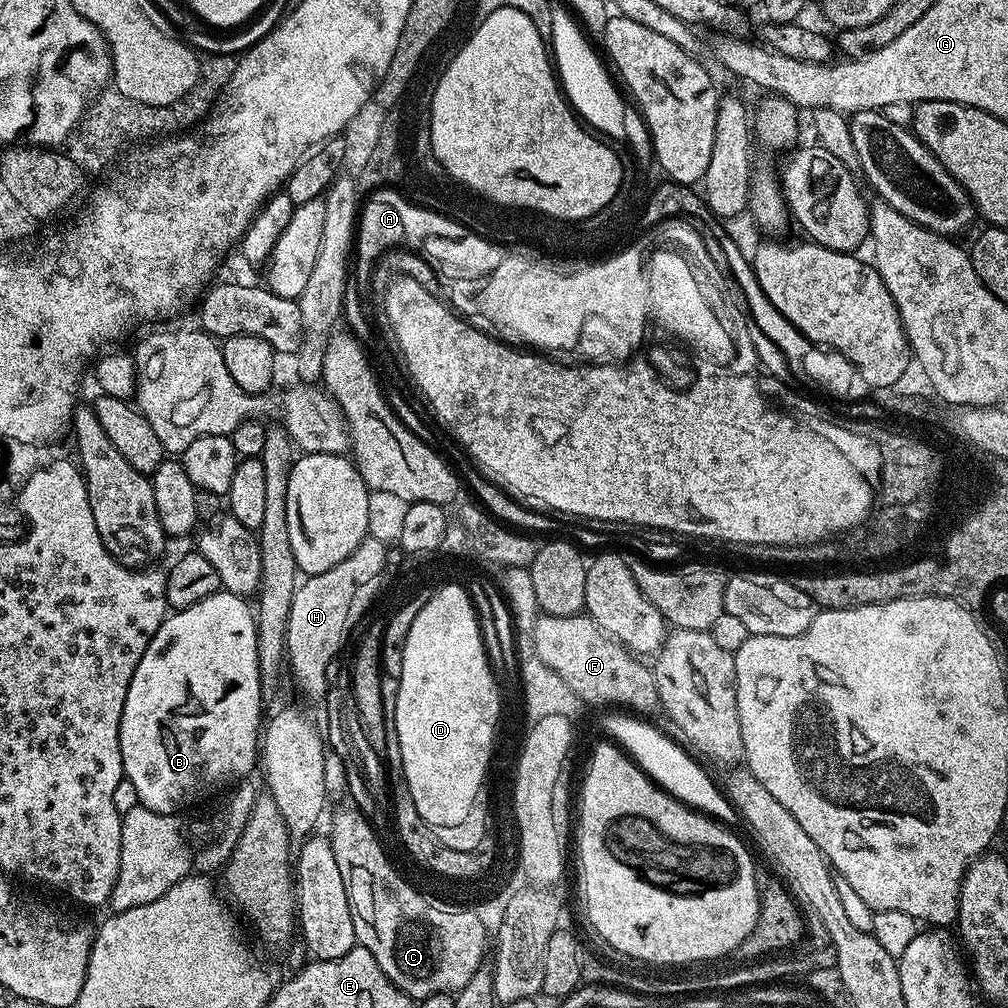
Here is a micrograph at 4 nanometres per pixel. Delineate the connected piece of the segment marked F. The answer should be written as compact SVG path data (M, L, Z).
M581 614L541 620L537 629L537 648L540 648L544 660L567 676L566 682L579 691L585 705L619 706L644 718L651 717L651 712L661 711L653 669L641 657L629 652L620 641L602 631L591 616Z

